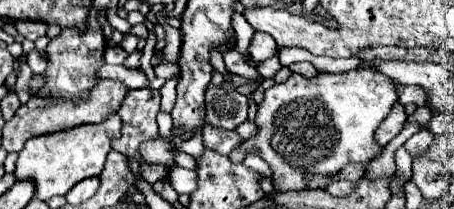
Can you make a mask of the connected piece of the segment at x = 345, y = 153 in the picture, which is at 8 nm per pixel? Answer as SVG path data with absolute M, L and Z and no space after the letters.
M362 69L362 71L340 73L340 75L322 73L314 79L306 79L294 73L288 81L276 83L274 87L264 91L264 99L258 105L258 113L256 113L258 133L242 141L238 149L244 149L246 155L254 153L270 165L272 185L278 193L310 189L310 179L314 175L334 177L348 163L372 163L374 159L380 157L382 147L378 145L374 135L378 125L388 117L396 101L398 101L398 95L394 91L392 81L378 71Z

